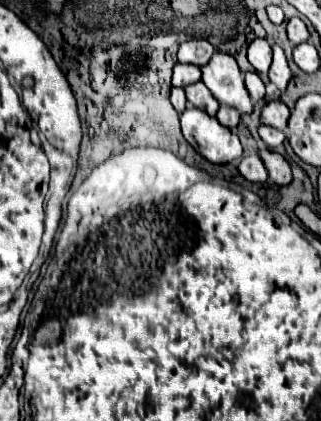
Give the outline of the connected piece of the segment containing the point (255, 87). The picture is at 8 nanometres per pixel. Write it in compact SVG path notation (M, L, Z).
M255 72L245 74L245 86L247 86L253 102L259 102L259 100L265 98L265 84L263 84L263 80L259 78L259 74L255 74Z

